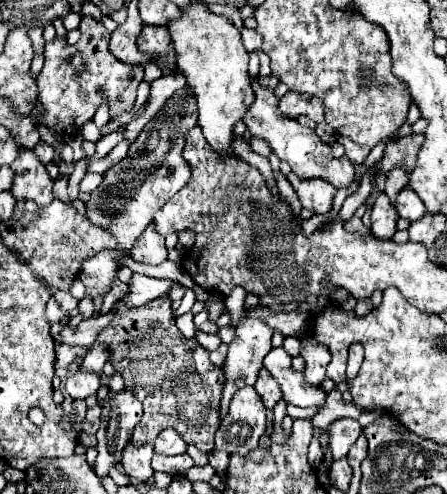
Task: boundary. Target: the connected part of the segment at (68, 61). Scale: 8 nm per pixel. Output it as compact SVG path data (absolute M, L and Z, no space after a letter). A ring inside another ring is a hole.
M84 17L80 31L80 41L74 47L66 45L66 37L56 37L44 45L44 67L38 75L40 103L46 109L44 123L60 135L76 135L82 123L94 117L104 97L110 99L110 117L130 111L136 101L136 87L144 75L142 67L126 65L114 59L108 49L110 33L102 23L92 17ZM74 69L80 71L80 77L74 77Z

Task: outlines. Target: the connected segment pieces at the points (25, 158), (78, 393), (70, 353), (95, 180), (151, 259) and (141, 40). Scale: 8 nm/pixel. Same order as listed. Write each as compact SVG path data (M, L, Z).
M22 149L20 157L10 165L16 171L12 195L16 201L34 201L38 205L48 205L54 181L50 179L46 167L36 159L32 149Z
M84 369L66 379L66 391L72 399L86 399L90 395L96 395L98 387L100 387L100 375Z
M68 345L56 346L56 364L55 374L60 379L65 378L68 373L68 367L70 363L76 359L76 357L84 357L86 355L86 349L80 349L80 347L68 347Z
M86 173L84 175L84 179L82 179L82 183L80 183L80 191L94 191L98 185L102 183L102 175L98 175L98 173Z
M150 223L150 227L146 227L146 231L138 237L138 241L134 243L130 257L134 261L140 263L148 263L148 265L160 265L166 261L166 243L164 243L164 235L156 233L154 223Z
M144 25L138 37L138 47L142 53L164 53L170 47L170 33L166 27Z

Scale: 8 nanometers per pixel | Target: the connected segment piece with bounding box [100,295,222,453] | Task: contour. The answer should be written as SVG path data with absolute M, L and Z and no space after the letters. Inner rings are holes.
M168 295L140 307L115 303L113 308L118 313L100 331L102 343L108 347L114 369L122 373L126 391L134 393L144 405L144 415L134 429L132 443L154 443L160 431L172 427L188 445L196 445L204 453L212 451L214 433L220 427L218 403L222 401L222 369L210 363L208 351L202 345L178 337Z

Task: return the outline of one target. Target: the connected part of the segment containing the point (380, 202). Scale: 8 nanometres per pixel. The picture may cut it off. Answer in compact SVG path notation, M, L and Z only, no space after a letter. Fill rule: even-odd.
M378 195L374 207L372 207L372 225L370 231L376 239L392 239L396 231L398 213L392 209L392 201L388 195Z

